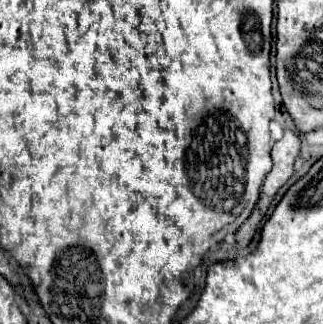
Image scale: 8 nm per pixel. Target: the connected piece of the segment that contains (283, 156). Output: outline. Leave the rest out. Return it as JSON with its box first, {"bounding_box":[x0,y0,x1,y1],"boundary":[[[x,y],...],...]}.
{"bounding_box":[262,130,300,194],"boundary":[[[284,130],[282,140],[278,140],[272,148],[272,160],[274,160],[274,168],[270,170],[270,174],[266,176],[262,190],[264,194],[276,194],[278,188],[282,184],[286,184],[286,180],[292,176],[294,172],[294,160],[300,152],[300,136],[292,130]]]}

